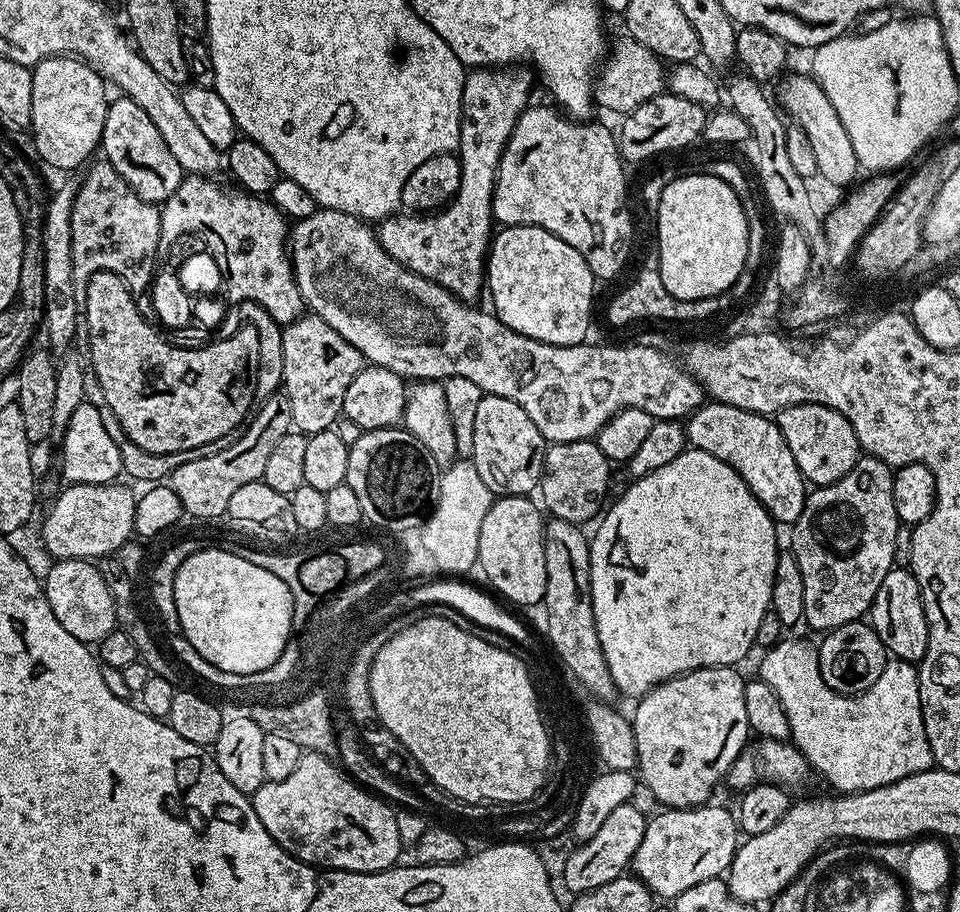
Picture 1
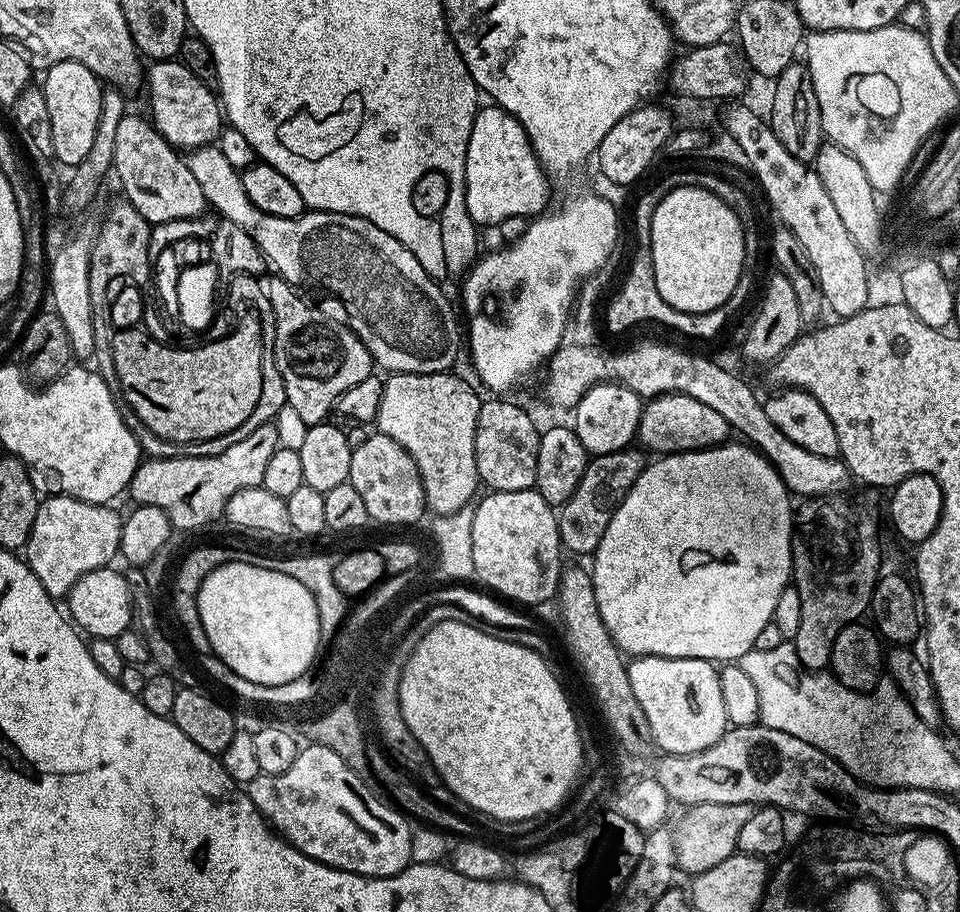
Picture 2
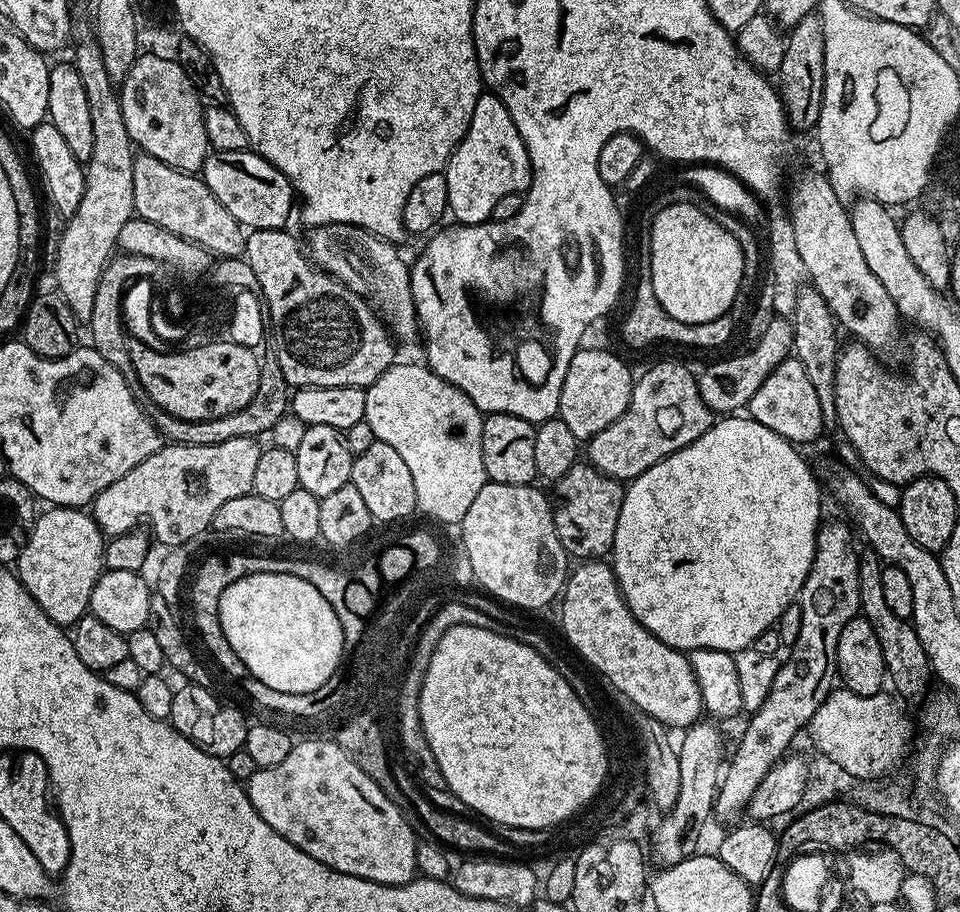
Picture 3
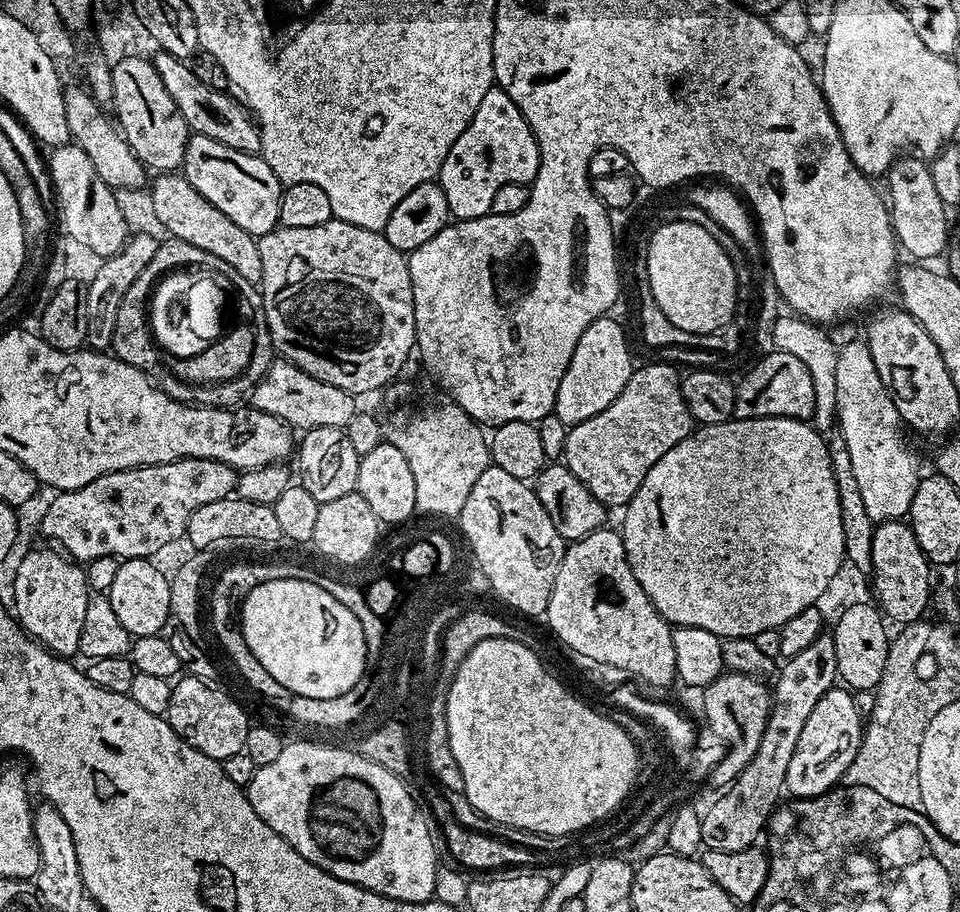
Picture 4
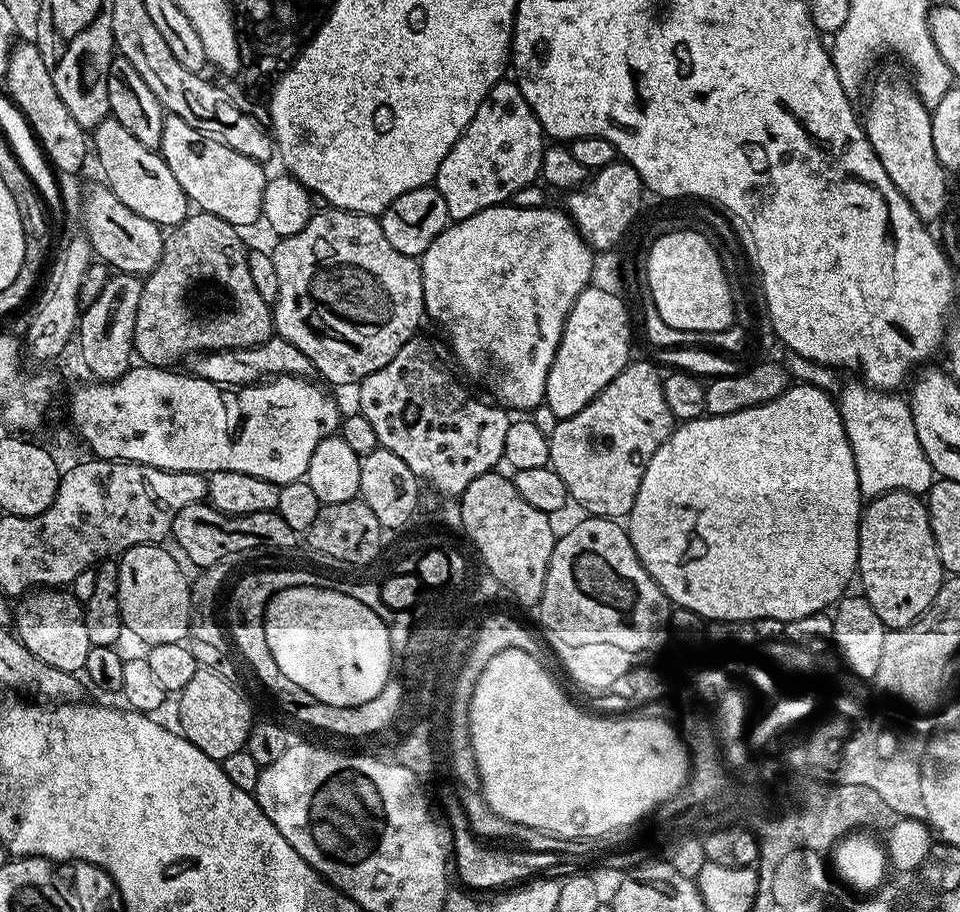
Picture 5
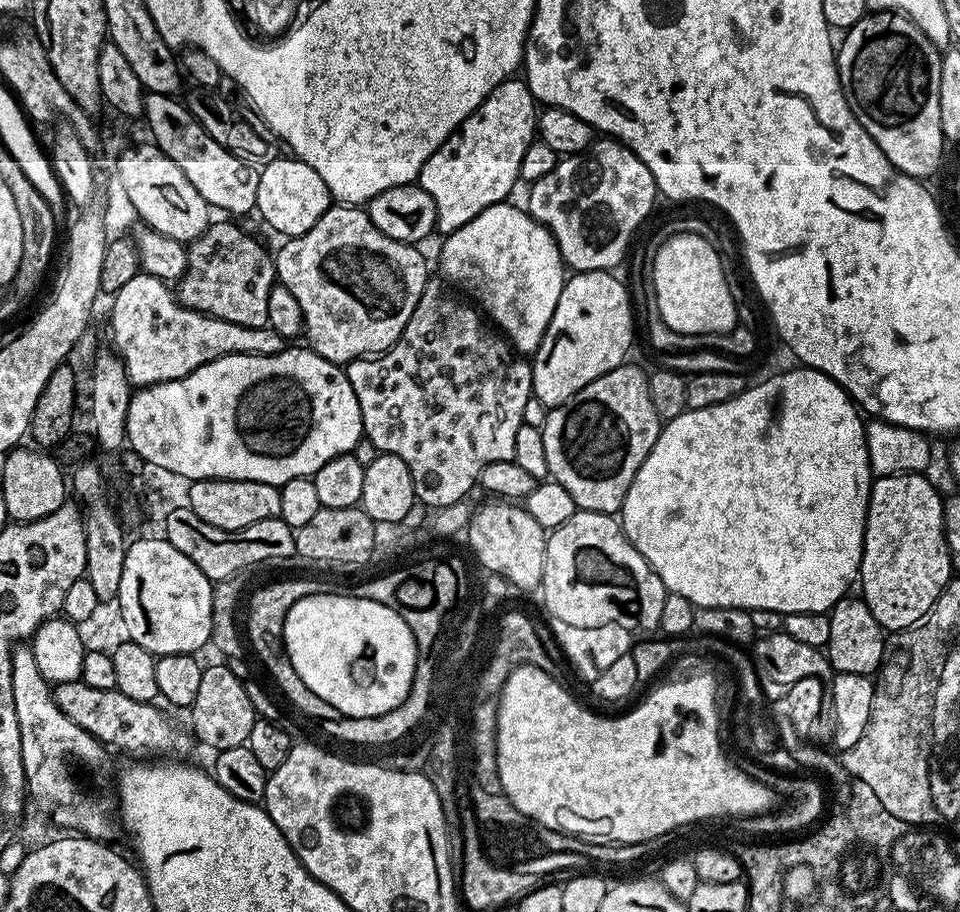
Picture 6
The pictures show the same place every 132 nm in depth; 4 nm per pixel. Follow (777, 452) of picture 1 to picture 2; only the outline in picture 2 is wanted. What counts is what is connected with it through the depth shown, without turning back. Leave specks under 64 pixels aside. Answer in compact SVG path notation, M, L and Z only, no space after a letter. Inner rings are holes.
M670 392L663 396L653 396L645 403L640 422L636 425L636 436L645 444L645 449L653 448L656 454L671 454L715 448L729 439L730 429L726 418L722 418L718 410L710 410L706 402Z

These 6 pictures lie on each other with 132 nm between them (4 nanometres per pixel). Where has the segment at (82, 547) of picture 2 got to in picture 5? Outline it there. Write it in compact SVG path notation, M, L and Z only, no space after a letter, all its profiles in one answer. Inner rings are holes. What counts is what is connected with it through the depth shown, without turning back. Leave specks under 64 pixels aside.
M41 588L27 593L14 608L14 635L42 662L58 670L83 673L86 654L90 654L92 643L84 625L84 605L71 591L60 588Z

